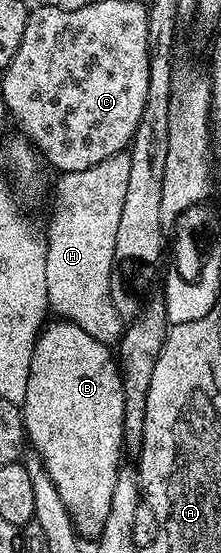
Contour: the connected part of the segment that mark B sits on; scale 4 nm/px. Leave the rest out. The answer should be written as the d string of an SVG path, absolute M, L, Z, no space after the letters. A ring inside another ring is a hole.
M52 318L40 330L40 336L34 346L34 358L30 358L30 379L26 382L26 398L22 405L24 425L28 431L31 447L38 453L40 461L46 466L58 494L62 494L62 502L66 502L66 510L72 516L72 525L81 537L99 537L102 526L106 522L106 514L110 514L110 494L114 494L114 482L118 478L122 467L120 451L125 451L124 443L124 387L120 377L120 366L113 349L107 344L96 341L81 326L61 318Z

